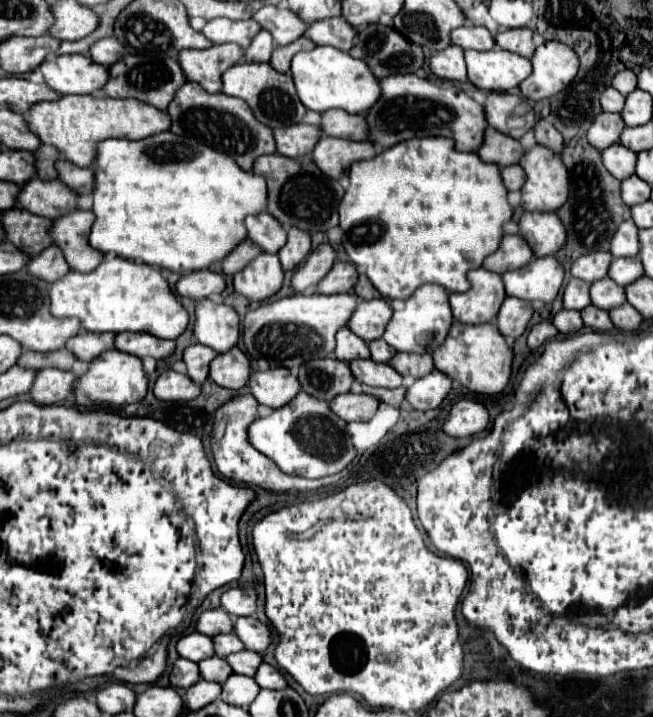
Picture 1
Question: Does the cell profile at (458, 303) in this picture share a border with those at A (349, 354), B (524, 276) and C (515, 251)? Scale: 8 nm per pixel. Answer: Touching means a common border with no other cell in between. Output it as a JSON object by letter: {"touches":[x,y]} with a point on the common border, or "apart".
{"A":"apart","B":{"touches":[503,285]},"C":{"touches":[491,271]}}

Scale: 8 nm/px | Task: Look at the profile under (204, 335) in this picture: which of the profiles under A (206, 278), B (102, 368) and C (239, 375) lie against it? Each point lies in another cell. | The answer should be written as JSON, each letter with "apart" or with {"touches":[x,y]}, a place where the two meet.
{"A":{"touches":[206,298]},"B":"apart","C":{"touches":[229,350]}}

